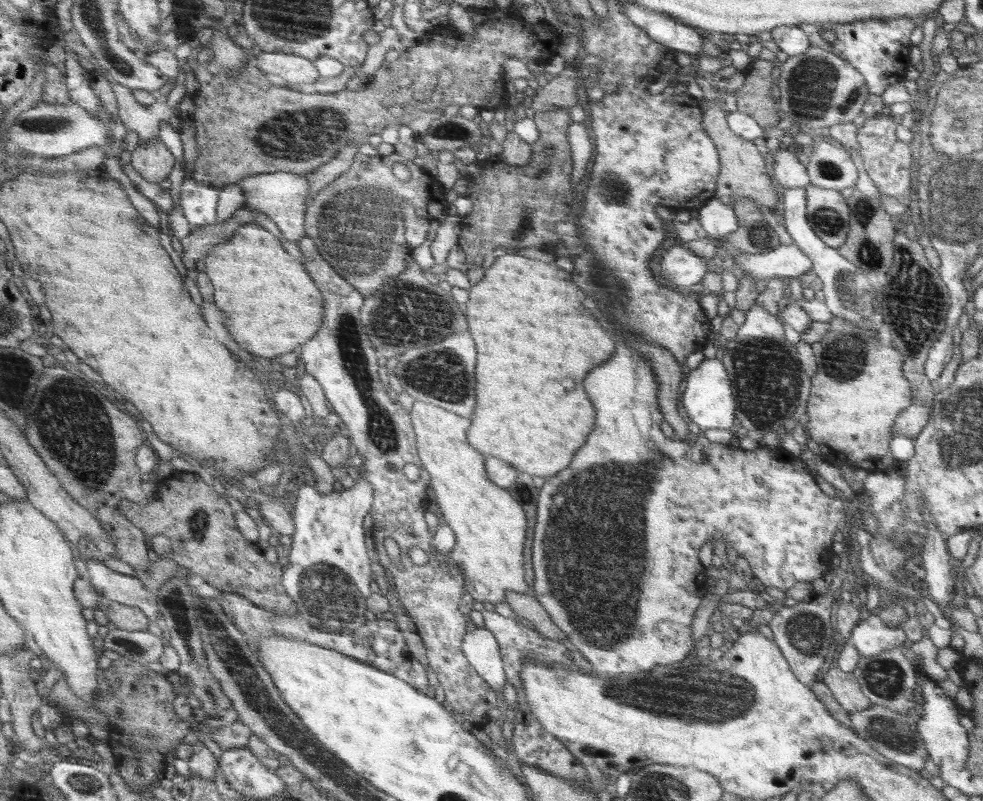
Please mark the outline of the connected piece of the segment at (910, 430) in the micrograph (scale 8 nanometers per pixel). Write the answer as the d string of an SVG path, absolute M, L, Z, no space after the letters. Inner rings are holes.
M898 229L893 238L893 263L887 272L888 284L884 286L882 318L890 328L890 338L904 357L903 371L913 388L913 401L909 408L897 418L893 437L904 435L914 438L923 432L928 424L935 392L931 380L925 375L923 364L928 351L939 334L945 329L946 315L951 296L939 272L926 258L923 247L906 237L905 229Z

